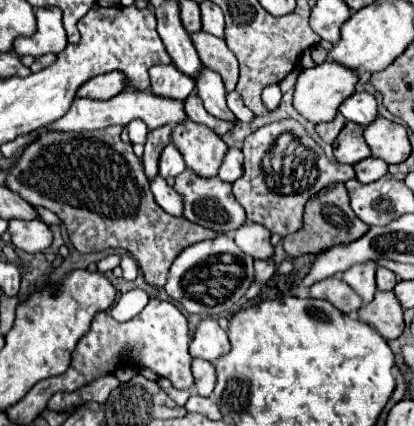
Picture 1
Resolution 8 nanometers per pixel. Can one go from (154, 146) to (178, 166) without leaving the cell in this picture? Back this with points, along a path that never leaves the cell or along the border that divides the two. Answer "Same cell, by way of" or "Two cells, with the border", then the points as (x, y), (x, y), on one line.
Two cells, with the border (159, 175), (160, 156), (162, 155), (164, 148), (169, 143), (171, 143)

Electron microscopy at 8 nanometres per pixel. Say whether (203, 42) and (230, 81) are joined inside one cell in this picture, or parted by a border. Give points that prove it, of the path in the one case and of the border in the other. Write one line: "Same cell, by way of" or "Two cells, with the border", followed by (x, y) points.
Same cell, by way of (210, 62), (228, 76)

